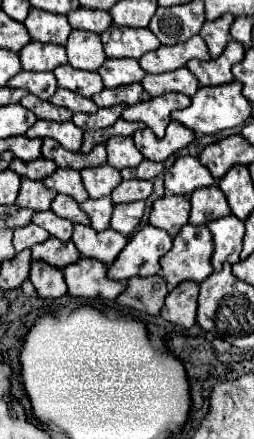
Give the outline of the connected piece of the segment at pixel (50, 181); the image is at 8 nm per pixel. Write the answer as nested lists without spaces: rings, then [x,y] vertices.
[[[59,168],[59,170],[53,172],[51,176],[47,176],[47,178],[43,180],[43,184],[45,184],[47,188],[57,190],[59,194],[71,196],[71,198],[73,198],[75,202],[79,202],[79,204],[89,198],[77,170],[61,170],[61,168]]]

